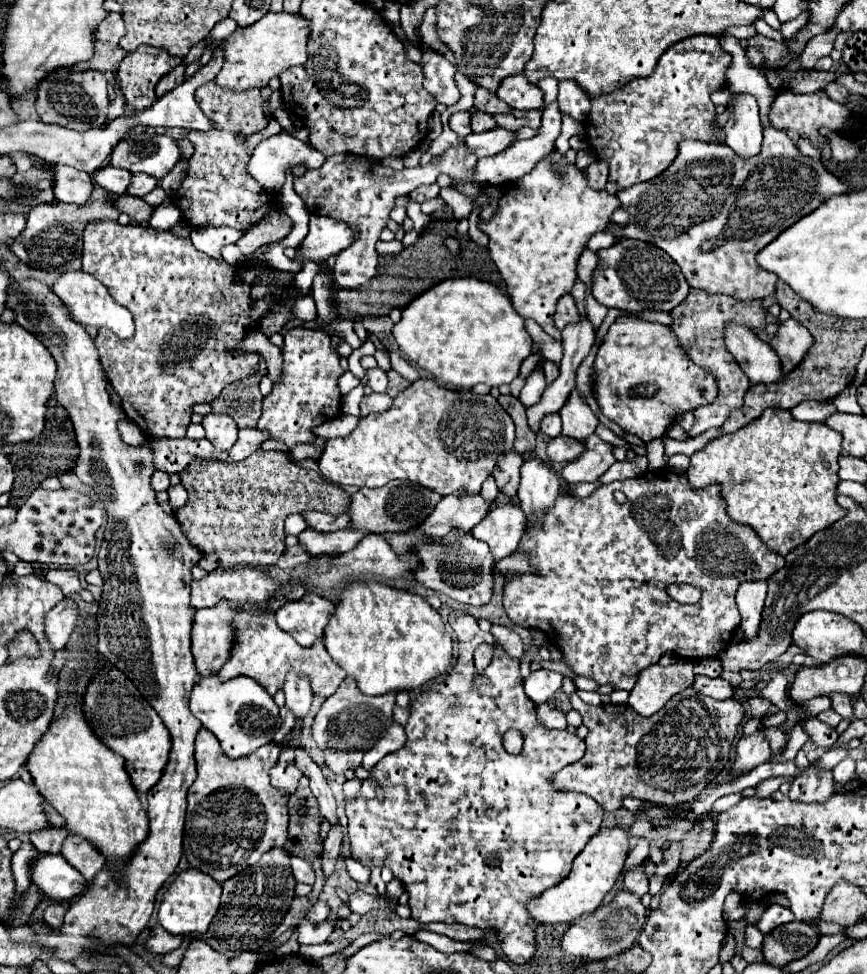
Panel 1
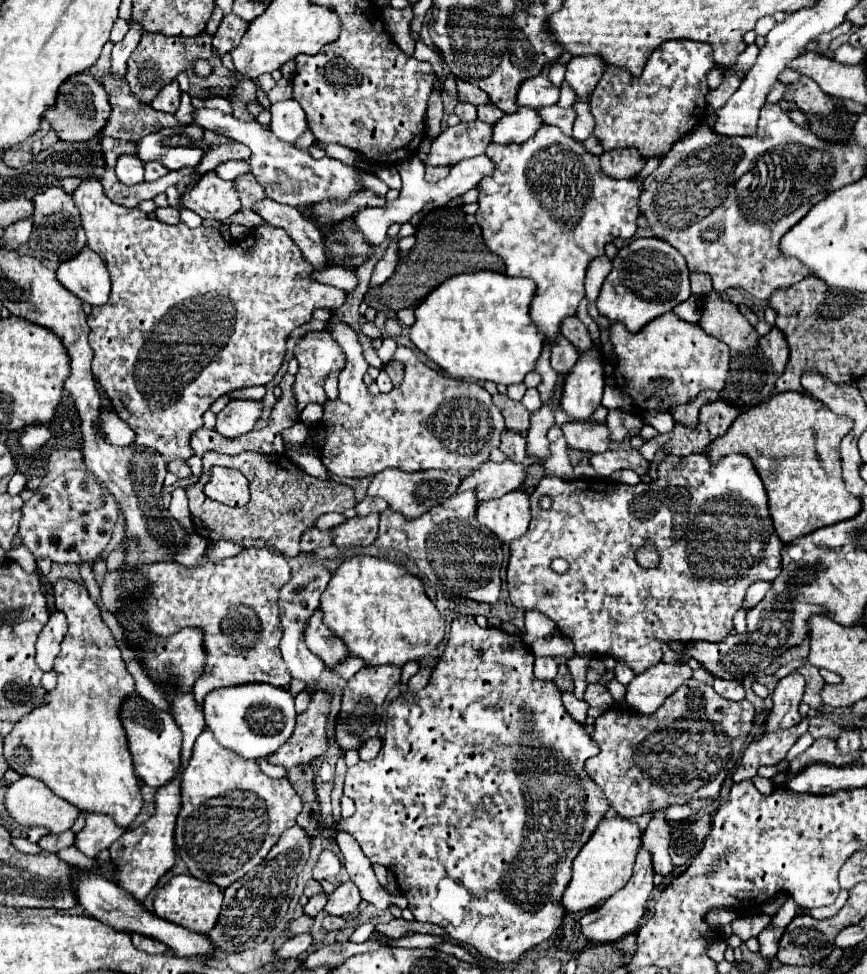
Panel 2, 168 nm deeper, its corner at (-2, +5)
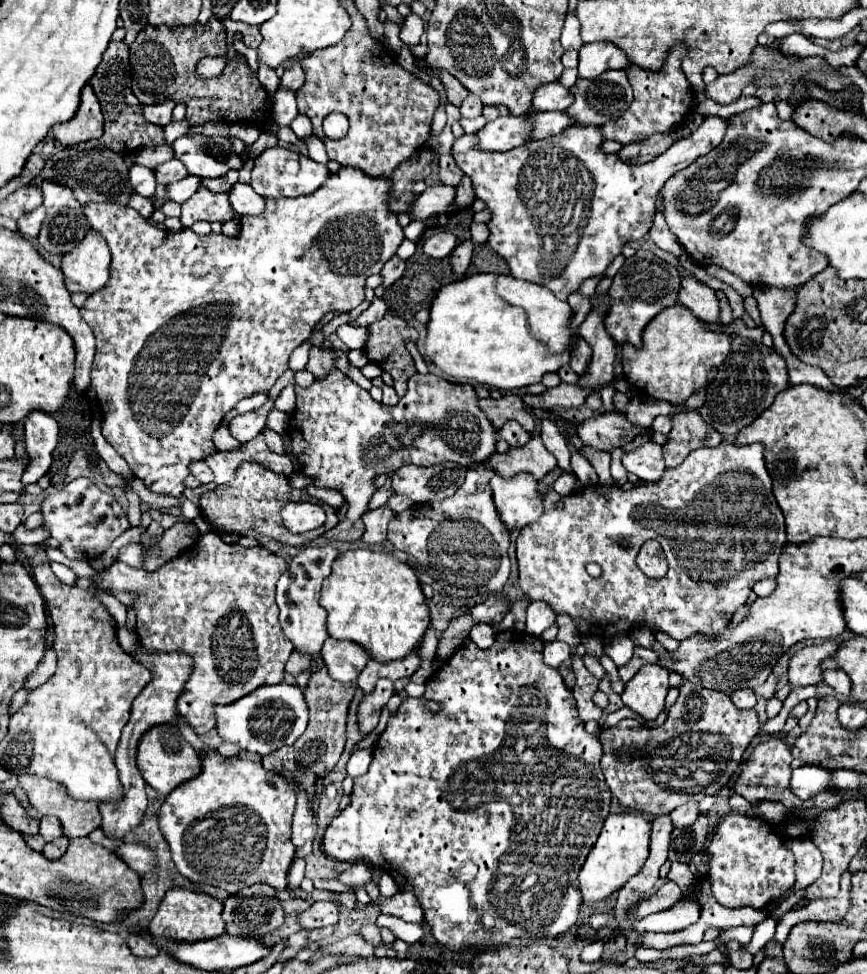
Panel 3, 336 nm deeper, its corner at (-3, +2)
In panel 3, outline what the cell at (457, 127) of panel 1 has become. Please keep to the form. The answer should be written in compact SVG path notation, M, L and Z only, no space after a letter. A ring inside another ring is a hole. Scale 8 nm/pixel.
M468 94L460 106L460 114L462 118L476 118L482 114L482 102L474 96L474 94Z

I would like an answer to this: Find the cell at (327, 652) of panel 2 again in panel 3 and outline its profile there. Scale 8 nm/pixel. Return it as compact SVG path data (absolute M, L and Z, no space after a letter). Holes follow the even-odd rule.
M326 638L322 646L322 658L328 666L328 674L338 682L354 682L370 660L370 652L362 646L346 640Z

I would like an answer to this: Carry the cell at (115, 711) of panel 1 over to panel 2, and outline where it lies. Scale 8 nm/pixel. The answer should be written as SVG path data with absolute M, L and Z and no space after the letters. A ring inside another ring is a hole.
M131 693L121 705L119 719L123 723L123 729L129 741L129 751L133 755L137 777L145 785L155 789L171 781L179 771L179 757L181 757L181 731L173 721L173 717L167 711L157 709L153 703L149 703L141 695Z

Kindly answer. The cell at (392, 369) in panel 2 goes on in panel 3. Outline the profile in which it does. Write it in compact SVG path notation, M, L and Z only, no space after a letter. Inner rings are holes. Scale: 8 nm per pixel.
M386 312L386 316L368 326L368 340L364 352L369 361L377 363L394 378L394 390L398 396L406 394L406 382L416 372L414 360L408 354L406 342L418 340L418 330L402 316Z

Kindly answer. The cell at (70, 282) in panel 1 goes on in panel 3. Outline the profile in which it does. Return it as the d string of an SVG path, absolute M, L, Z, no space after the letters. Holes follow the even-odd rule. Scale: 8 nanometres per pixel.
M88 230L84 240L62 258L60 268L70 292L98 292L108 282L110 270L110 250L106 240L96 230Z

